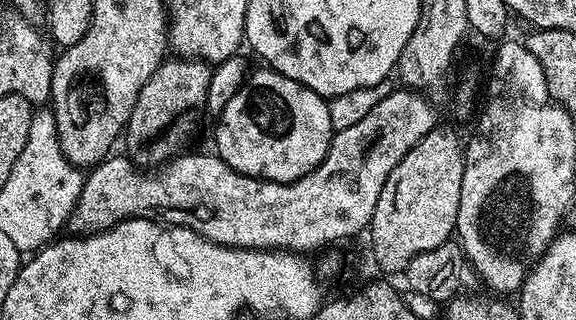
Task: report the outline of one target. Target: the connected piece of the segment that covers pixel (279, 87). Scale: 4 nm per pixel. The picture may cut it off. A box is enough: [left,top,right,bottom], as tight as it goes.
[216,69,335,183]

